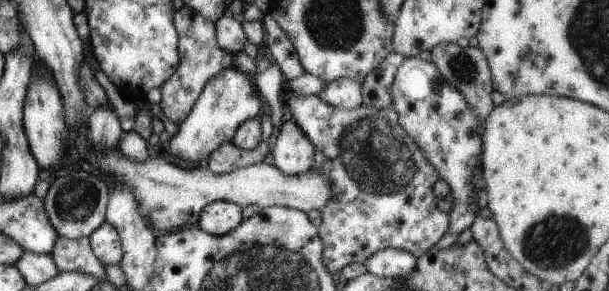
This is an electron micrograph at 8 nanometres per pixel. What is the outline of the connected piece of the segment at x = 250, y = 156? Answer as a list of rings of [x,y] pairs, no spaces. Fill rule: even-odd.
[[[264,113],[260,114],[261,140],[255,150],[244,151],[235,147],[232,141],[221,144],[208,157],[207,169],[213,174],[227,174],[234,170],[260,163],[268,152],[268,140],[272,133],[271,118]]]

